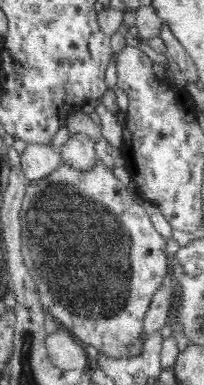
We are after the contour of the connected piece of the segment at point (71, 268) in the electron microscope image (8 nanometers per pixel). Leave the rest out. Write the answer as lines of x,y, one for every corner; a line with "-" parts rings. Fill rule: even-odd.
97,156
91,158
91,164
87,168
77,168
72,162
63,160
59,166
51,172
51,175
45,176
38,180
31,180
25,188
23,200
21,200
21,208
19,211
19,225
21,225
21,256
23,265
27,267
27,273
31,275
33,283
35,283
35,291
39,293
39,301
41,301
43,312
47,312
47,316
51,316
51,320
57,321
62,330
67,330
83,348
93,346
98,350
99,354
108,356
117,360
131,360
131,358
139,358
143,348
145,348
145,340
149,334
146,334
145,318
151,306
153,297
158,288
163,284
163,278
169,272
169,261
172,255
167,252
167,238
163,234
159,234
149,218
149,214
141,205
134,203
132,194
129,194
125,183
121,182
117,176
114,176
113,170
103,163

